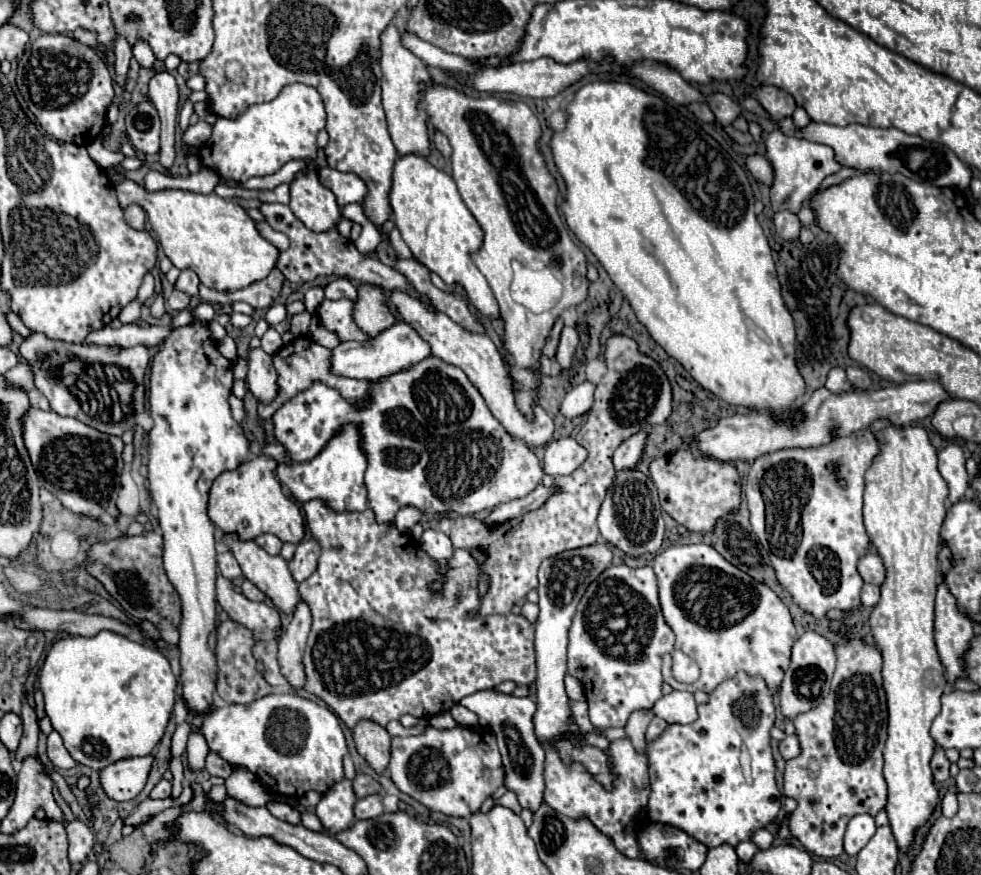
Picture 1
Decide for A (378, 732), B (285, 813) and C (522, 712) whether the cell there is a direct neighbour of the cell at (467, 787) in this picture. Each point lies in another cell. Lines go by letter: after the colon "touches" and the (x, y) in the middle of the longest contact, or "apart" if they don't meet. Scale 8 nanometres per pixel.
A: touches (389, 754)
B: apart
C: touches (497, 748)

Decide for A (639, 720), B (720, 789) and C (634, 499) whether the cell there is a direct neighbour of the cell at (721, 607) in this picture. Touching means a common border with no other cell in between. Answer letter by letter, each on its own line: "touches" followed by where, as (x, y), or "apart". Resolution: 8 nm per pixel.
A: apart
B: touches (748, 673)
C: touches (658, 552)

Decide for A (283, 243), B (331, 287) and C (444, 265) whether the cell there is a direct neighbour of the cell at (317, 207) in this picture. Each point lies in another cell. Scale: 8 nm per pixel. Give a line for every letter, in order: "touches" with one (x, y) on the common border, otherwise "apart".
A: apart
B: apart
C: apart

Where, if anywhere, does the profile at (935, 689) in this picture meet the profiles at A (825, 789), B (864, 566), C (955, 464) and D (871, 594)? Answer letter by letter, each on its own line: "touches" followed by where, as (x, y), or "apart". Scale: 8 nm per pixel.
A: touches (887, 722)
B: touches (883, 564)
C: touches (943, 478)
D: touches (880, 597)

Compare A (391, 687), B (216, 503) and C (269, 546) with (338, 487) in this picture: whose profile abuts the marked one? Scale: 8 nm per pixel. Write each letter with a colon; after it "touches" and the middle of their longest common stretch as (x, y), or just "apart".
A: touches (331, 509)
B: touches (278, 477)
C: apart

